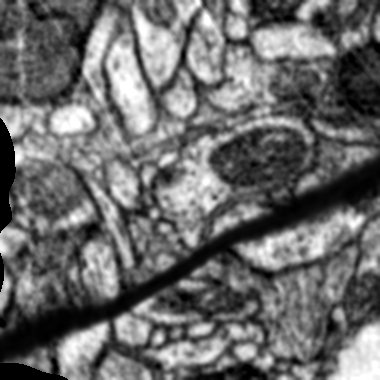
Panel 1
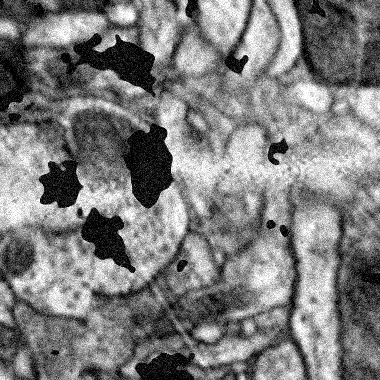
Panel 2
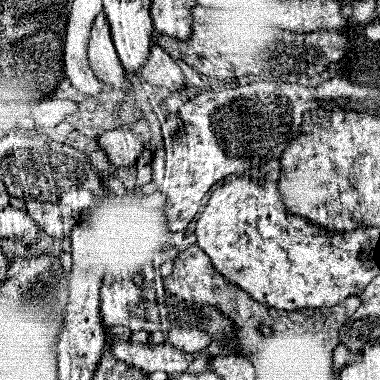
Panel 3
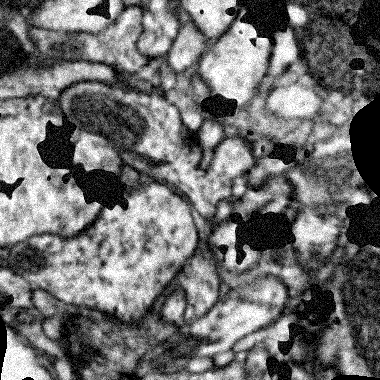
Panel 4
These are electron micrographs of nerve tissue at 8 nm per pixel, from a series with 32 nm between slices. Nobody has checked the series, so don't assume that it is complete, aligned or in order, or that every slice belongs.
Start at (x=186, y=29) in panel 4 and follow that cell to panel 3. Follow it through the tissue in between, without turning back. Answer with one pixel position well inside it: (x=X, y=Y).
(x=165, y=73)

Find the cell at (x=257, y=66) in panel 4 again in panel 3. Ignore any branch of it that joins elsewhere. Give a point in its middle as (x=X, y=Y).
(x=101, y=53)

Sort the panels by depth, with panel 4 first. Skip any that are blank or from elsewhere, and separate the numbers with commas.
4, 1, 2, 3

